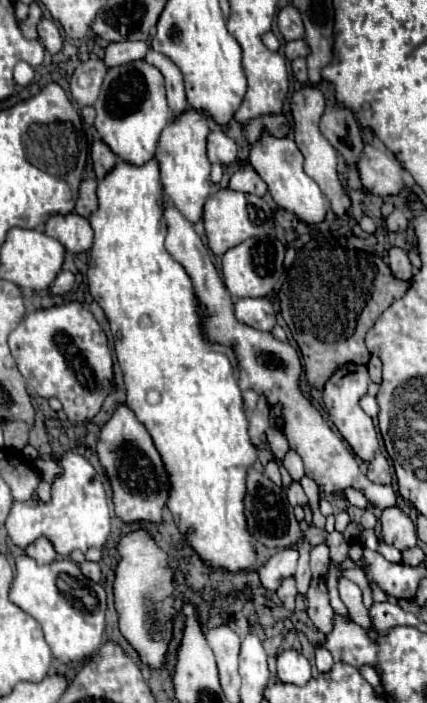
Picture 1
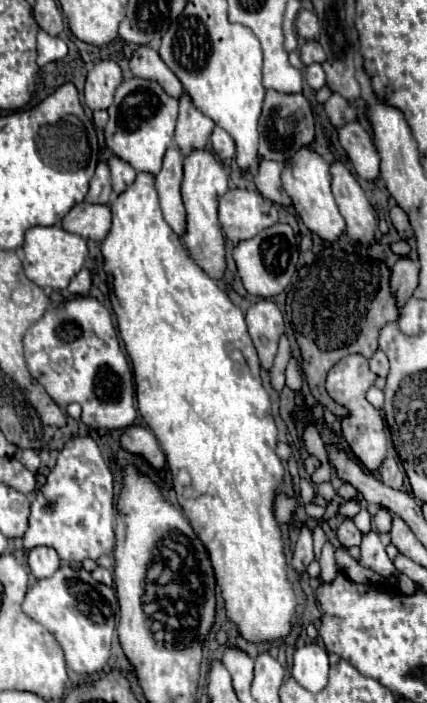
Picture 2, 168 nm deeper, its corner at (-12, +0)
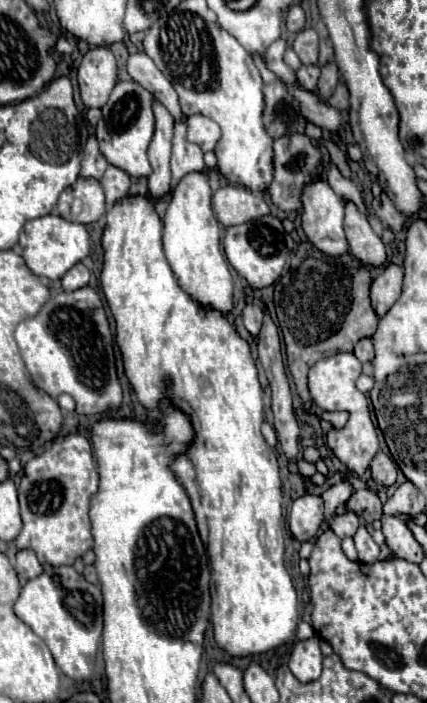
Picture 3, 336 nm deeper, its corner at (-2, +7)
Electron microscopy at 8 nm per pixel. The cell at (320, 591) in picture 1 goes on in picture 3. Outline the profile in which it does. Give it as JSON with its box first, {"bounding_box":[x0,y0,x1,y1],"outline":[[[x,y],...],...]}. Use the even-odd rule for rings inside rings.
{"bounding_box":[322,482,352,522],"outline":[[[338,482],[330,488],[326,488],[322,492],[322,498],[324,498],[324,522],[328,522],[334,514],[336,514],[336,508],[340,504],[344,504],[352,494],[352,486],[350,482]]]}

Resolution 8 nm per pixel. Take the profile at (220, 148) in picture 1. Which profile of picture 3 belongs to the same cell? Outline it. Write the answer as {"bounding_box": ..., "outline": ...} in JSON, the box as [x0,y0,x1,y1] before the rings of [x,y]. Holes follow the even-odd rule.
{"bounding_box":[188,116,220,152],"outline":[[[190,116],[188,118],[188,140],[198,144],[204,152],[214,150],[214,146],[220,140],[220,128],[214,120],[206,118],[206,116]]]}

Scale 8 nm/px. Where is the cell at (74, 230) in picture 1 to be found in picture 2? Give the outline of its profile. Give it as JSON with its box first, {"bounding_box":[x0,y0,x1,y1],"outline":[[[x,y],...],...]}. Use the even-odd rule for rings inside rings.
{"bounding_box":[62,201,112,241],"outline":[[[82,201],[70,209],[70,213],[62,219],[62,227],[70,233],[76,233],[84,239],[102,241],[110,231],[112,213],[108,205],[96,205]]]}

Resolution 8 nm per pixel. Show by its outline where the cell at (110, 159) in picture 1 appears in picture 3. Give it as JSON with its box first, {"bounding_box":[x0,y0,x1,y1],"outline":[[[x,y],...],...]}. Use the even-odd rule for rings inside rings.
{"bounding_box":[100,164,130,206],"outline":[[[108,164],[100,184],[102,184],[104,194],[106,194],[106,204],[112,206],[116,200],[120,200],[120,198],[124,198],[128,194],[128,190],[130,190],[130,176],[128,176],[126,170]]]}

